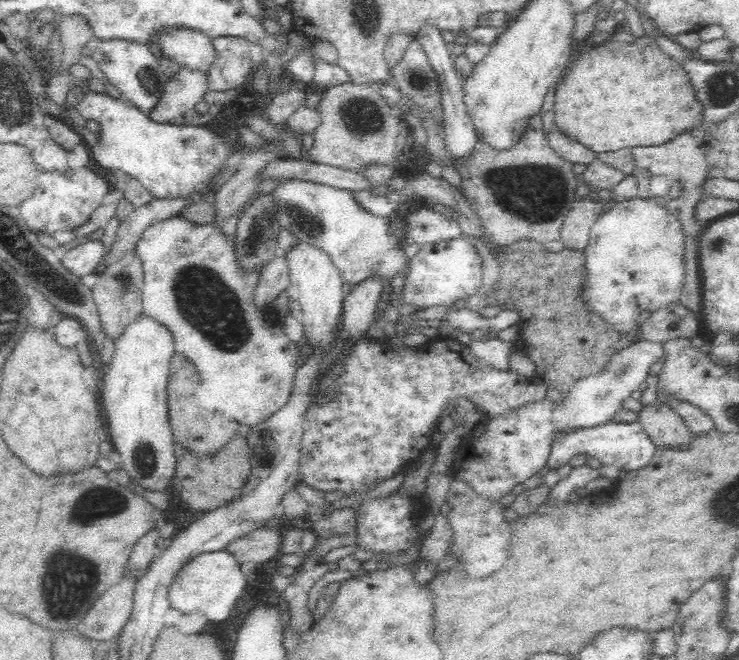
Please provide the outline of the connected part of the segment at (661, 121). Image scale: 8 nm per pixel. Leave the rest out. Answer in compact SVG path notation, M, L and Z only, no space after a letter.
M645 34L630 43L609 39L582 52L556 84L555 126L591 148L593 154L618 148L663 145L679 134L688 133L694 126L704 125L704 104L700 103L699 91L691 80L684 64L662 50L653 34Z

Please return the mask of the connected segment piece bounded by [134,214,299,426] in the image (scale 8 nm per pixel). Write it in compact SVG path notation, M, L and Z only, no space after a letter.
M179 214L170 216L170 218L166 218L166 220L148 227L134 247L143 264L144 284L141 290L143 314L164 325L172 333L174 352L183 354L195 364L201 378L201 390L199 392L201 405L214 408L214 410L220 410L222 414L226 414L230 418L236 418L240 424L244 422L248 426L259 425L286 405L291 397L294 384L293 379L297 371L296 360L299 358L299 350L297 343L290 340L286 333L284 333L283 322L280 316L275 314L275 311L271 312L271 309L262 309L256 306L255 290L259 285L260 273L262 273L264 264L261 263L256 264L256 266L243 268L242 262L239 262L238 242L235 242L235 234L233 236L224 236L224 232L214 221L198 224L197 222L190 222L185 216L180 216Z

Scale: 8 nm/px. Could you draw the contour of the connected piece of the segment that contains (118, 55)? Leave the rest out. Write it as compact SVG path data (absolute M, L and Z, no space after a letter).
M94 36L82 48L81 56L94 59L100 71L108 77L109 82L120 90L121 97L140 110L149 114L160 104L169 77L164 75L158 60L158 53L150 45L120 38L102 40Z

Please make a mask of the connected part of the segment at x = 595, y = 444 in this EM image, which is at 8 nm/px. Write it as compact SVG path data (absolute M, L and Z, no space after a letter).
M640 420L635 422L612 422L604 423L591 429L576 429L575 432L566 433L563 440L556 441L552 447L549 458L549 468L556 470L569 463L576 455L586 453L597 458L603 465L616 465L619 470L634 471L644 468L654 456L657 446L644 432Z

